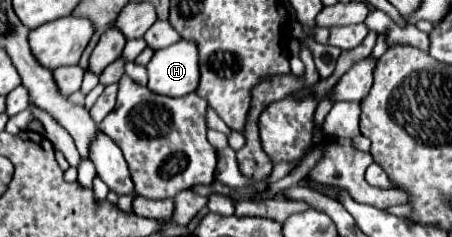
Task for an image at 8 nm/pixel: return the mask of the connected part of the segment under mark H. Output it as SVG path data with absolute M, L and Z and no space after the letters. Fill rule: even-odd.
M180 40L174 46L156 50L148 64L148 88L164 96L186 96L198 88L198 50L194 42Z

